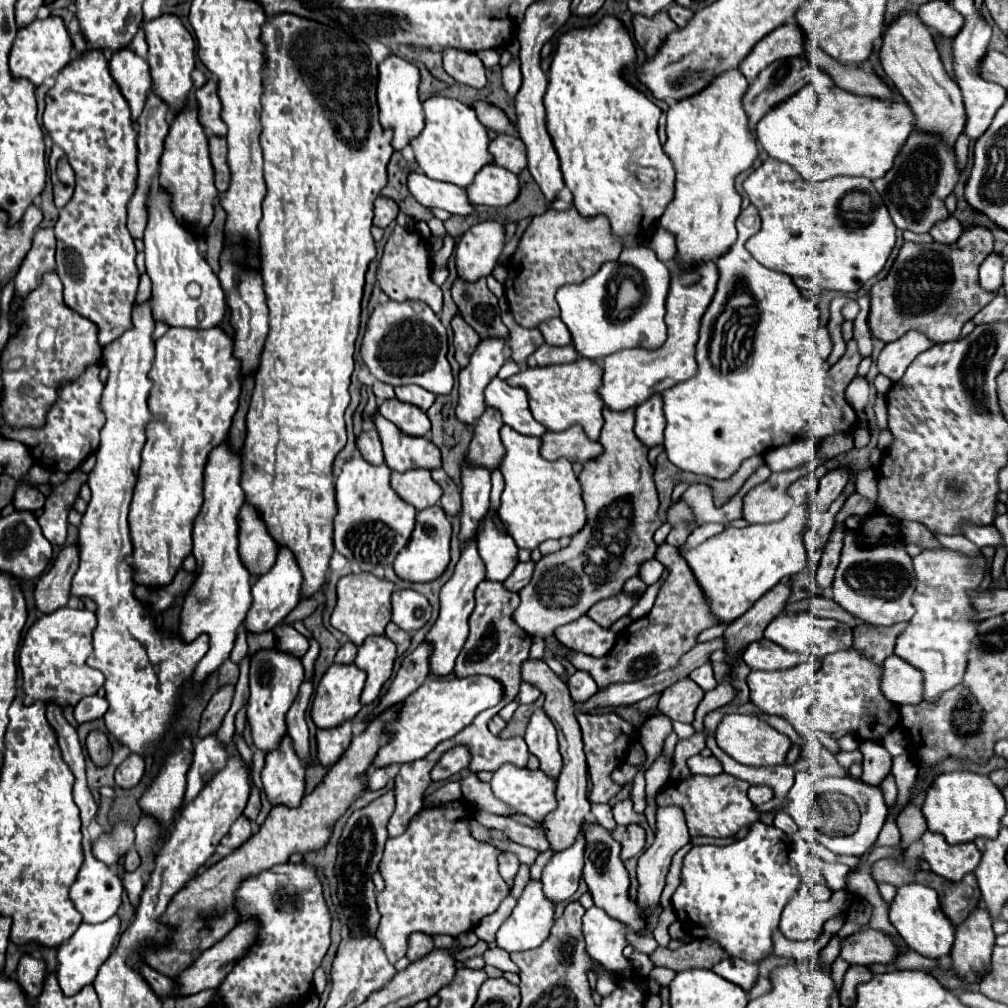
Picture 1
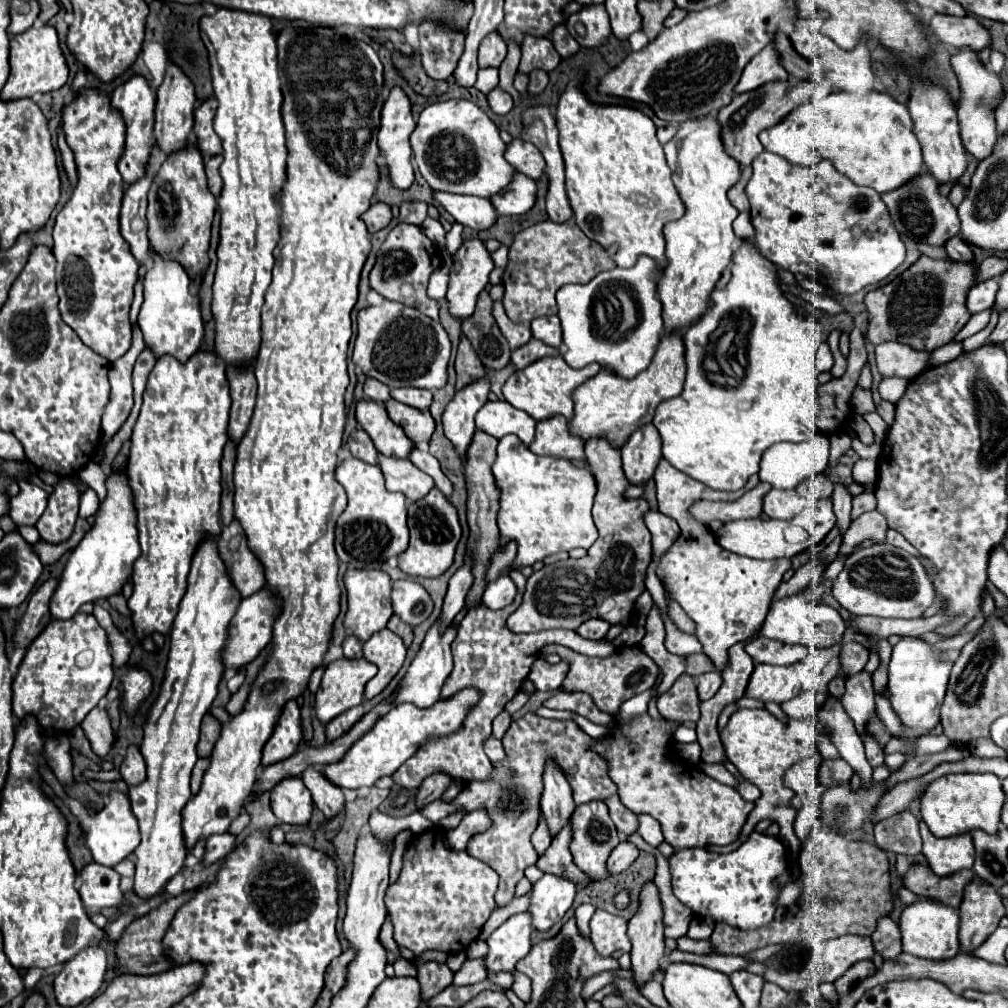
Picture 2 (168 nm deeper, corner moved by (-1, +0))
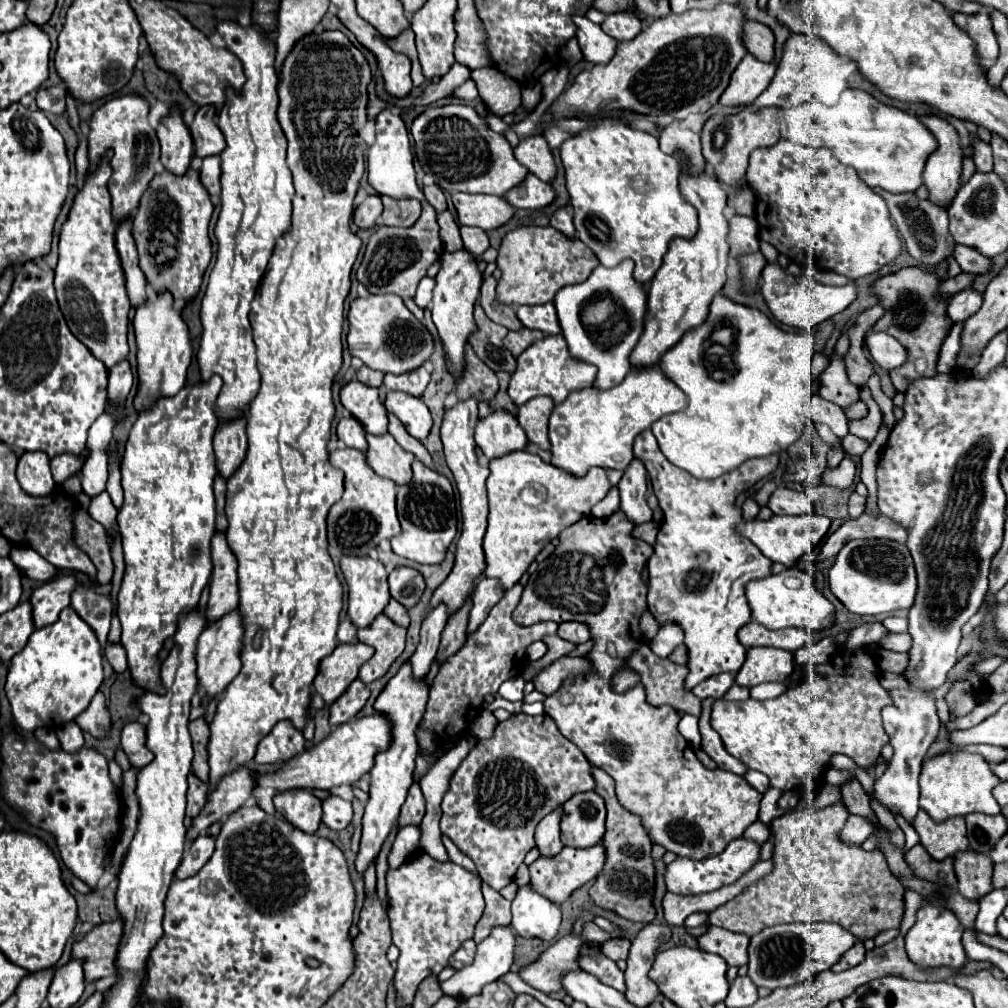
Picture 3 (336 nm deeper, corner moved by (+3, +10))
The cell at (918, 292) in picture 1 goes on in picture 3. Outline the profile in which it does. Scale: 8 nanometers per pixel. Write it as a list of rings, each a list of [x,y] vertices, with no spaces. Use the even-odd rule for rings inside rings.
[[[902,268],[896,274],[880,278],[872,288],[874,294],[880,298],[880,304],[886,310],[886,314],[876,322],[874,330],[894,336],[908,350],[908,362],[890,372],[890,378],[892,378],[896,390],[902,394],[906,392],[906,388],[912,380],[938,374],[936,362],[938,362],[940,346],[950,332],[950,318],[946,316],[948,304],[942,298],[936,300],[938,284],[940,284],[940,280],[930,272],[924,272],[920,268]],[[920,362],[926,362],[926,368],[920,368],[918,366]]]

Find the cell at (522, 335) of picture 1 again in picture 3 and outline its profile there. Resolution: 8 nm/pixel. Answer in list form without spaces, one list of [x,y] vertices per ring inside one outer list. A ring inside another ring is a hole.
[[[488,276],[488,278],[482,280],[482,286],[480,286],[480,304],[482,304],[486,316],[488,316],[492,322],[502,324],[502,326],[506,326],[508,330],[520,330],[520,328],[522,328],[522,324],[520,324],[520,320],[518,320],[518,316],[516,316],[516,308],[498,302],[494,276]]]

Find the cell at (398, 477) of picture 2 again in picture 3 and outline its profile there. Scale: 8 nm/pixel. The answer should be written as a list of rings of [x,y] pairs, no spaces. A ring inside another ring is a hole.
[[[368,434],[368,450],[364,452],[366,464],[374,468],[374,472],[382,478],[388,478],[396,484],[408,484],[412,480],[412,468],[410,464],[414,462],[414,456],[410,452],[404,452],[400,444],[396,444],[392,434],[384,436],[374,436]]]

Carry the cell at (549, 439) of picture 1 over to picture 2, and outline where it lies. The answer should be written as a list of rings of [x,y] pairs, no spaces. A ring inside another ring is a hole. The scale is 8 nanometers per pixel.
[[[552,416],[548,420],[538,422],[536,438],[530,444],[530,450],[538,456],[556,456],[568,460],[584,460],[584,440],[574,438],[568,430],[568,420],[560,416]]]

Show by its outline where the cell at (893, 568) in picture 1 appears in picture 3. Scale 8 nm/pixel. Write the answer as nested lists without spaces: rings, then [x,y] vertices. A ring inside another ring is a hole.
[[[852,540],[836,556],[828,572],[832,594],[854,614],[890,614],[910,608],[916,596],[914,562],[904,544],[894,540]]]

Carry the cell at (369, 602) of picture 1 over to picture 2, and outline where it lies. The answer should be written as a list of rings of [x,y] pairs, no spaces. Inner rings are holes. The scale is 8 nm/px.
[[[348,570],[344,574],[344,586],[348,592],[348,612],[344,616],[344,628],[352,630],[352,634],[364,644],[372,634],[386,628],[392,616],[392,580],[382,570]]]

